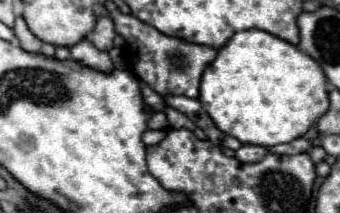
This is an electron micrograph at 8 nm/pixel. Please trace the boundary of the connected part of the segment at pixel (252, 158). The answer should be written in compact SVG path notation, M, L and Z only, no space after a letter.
M242 145L236 151L236 159L242 161L242 163L258 163L266 155L268 155L268 149L260 147L260 145Z

